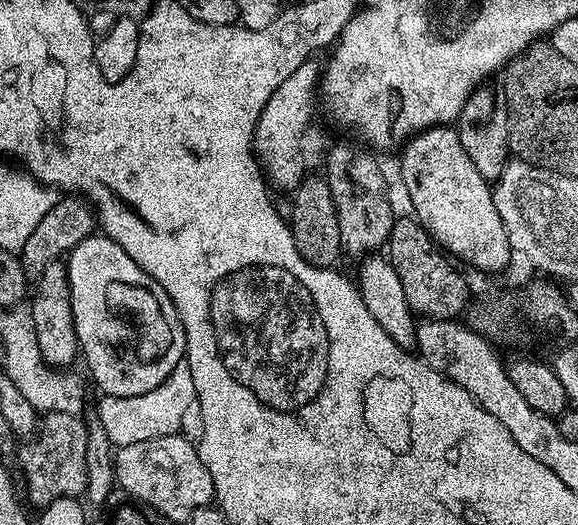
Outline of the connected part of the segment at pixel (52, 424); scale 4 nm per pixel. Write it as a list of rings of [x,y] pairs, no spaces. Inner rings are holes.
[[[49,413],[45,414],[46,430],[42,433],[39,441],[31,440],[30,446],[21,454],[22,457],[22,477],[26,480],[26,493],[30,496],[30,501],[37,507],[44,507],[61,497],[81,498],[86,487],[86,467],[85,467],[85,441],[86,427],[81,416],[72,414]]]

